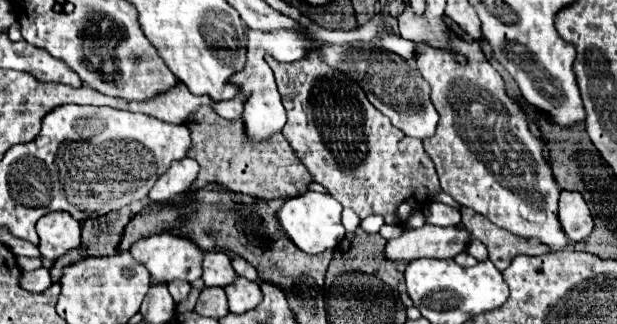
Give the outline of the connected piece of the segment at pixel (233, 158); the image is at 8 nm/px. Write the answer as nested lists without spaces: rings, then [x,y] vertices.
[[[202,106],[202,110],[194,112],[188,118],[188,126],[194,138],[194,146],[190,148],[188,156],[200,164],[200,172],[194,182],[194,186],[198,188],[210,182],[218,182],[234,192],[274,200],[280,196],[300,196],[312,182],[306,166],[302,166],[302,162],[294,158],[294,152],[290,150],[290,144],[282,138],[282,134],[276,134],[266,142],[250,144],[246,142],[242,120],[226,120],[214,114],[210,106]]]

